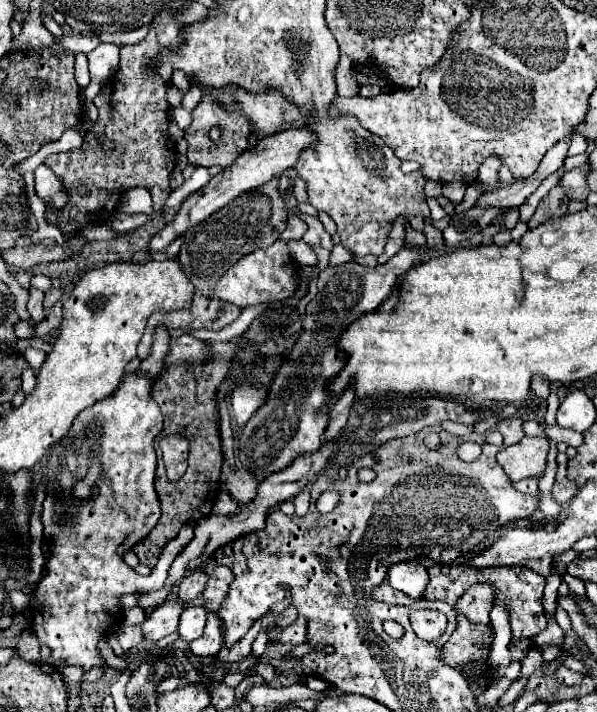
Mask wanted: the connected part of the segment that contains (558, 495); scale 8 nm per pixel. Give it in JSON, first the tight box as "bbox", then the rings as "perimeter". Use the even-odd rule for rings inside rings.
{"bbox":[553,479,577,503],"perimeter":[[[563,479],[563,481],[557,481],[555,487],[553,487],[553,495],[557,499],[557,503],[569,503],[575,495],[577,495],[577,485],[571,483],[569,479]]]}

